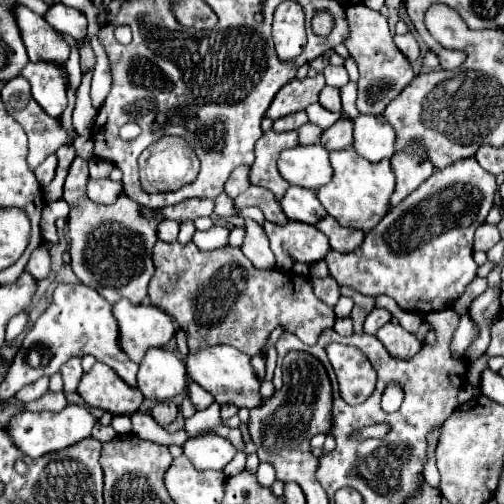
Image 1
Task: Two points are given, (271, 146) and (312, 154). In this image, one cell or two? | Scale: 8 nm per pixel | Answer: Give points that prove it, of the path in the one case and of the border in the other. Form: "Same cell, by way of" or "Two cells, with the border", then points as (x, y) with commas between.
Two cells, with the border (290, 185), (290, 183), (288, 181), (285, 181), (285, 179), (283, 179), (283, 176), (279, 173), (278, 158), (285, 149), (296, 147), (299, 144)

